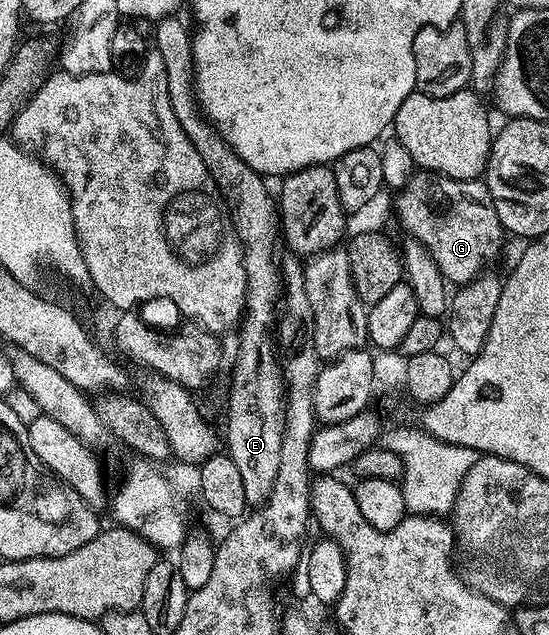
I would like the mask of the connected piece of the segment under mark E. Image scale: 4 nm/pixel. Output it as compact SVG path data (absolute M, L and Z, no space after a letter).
M167 17L157 20L154 31L154 41L152 37L153 46L160 53L160 57L164 57L164 73L168 73L168 97L172 101L172 113L176 113L176 121L180 121L180 129L184 129L184 133L188 133L188 141L192 141L192 145L196 145L196 153L200 153L200 161L204 161L204 169L208 169L208 173L212 177L212 181L216 181L216 189L222 194L222 202L225 210L228 212L228 217L234 226L234 232L238 238L239 245L242 246L242 264L244 265L244 273L246 274L246 304L240 320L238 331L238 352L234 355L234 372L230 375L230 404L226 407L226 435L224 431L224 447L225 450L232 457L232 461L236 461L236 470L240 473L240 478L244 481L244 497L247 504L261 505L266 502L272 491L272 485L276 481L276 473L282 469L282 458L280 457L280 441L284 437L284 425L286 424L286 377L283 374L280 356L276 350L276 308L279 306L280 300L284 295L284 288L282 285L282 269L280 266L280 250L278 251L278 243L280 247L280 212L276 202L275 192L270 192L270 187L265 178L259 175L246 164L246 162L224 141L223 137L211 124L203 117L200 108L194 98L194 88L192 86L194 81L194 63L192 56L194 54L194 45L192 42L192 31L189 26L187 28L177 17Z

